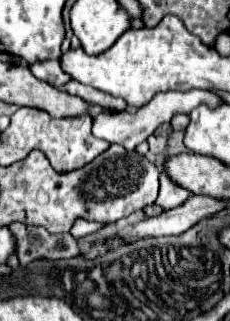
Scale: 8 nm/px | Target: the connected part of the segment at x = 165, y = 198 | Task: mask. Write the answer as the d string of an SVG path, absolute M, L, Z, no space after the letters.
M160 175L160 195L156 199L156 205L162 209L162 211L168 211L168 209L174 209L178 205L184 205L186 199L190 197L190 193L182 187L178 187L176 183L172 183L168 179L168 175Z

